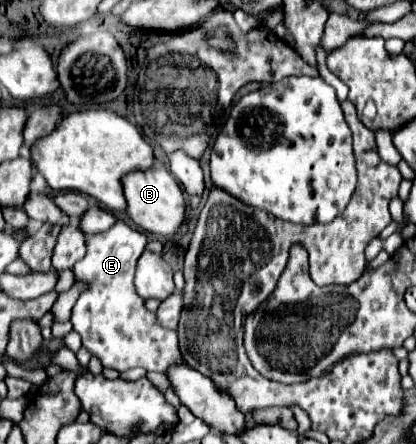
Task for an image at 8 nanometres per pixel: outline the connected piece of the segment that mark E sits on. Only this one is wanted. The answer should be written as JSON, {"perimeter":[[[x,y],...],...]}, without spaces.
{"perimeter":[[[117,220],[107,232],[85,236],[87,254],[73,268],[75,280],[85,282],[85,290],[79,294],[73,306],[71,324],[81,336],[83,346],[101,360],[105,368],[125,372],[141,366],[145,370],[167,372],[171,366],[181,364],[183,356],[177,342],[177,332],[157,324],[157,314],[145,308],[145,300],[135,292],[133,274],[135,264],[145,250],[147,236],[123,220]]]}

